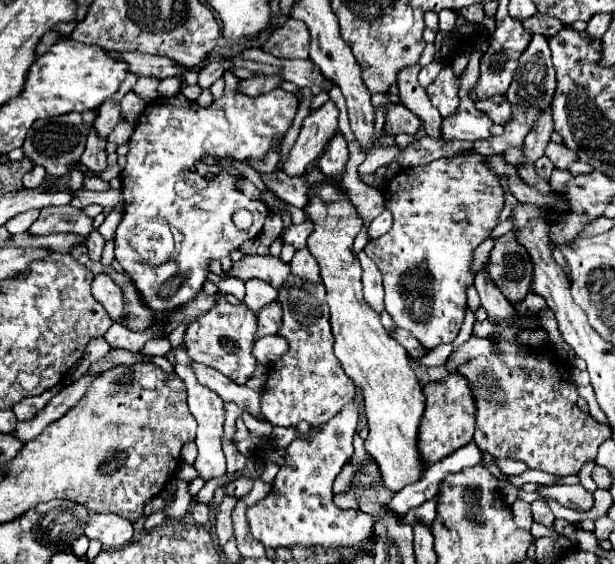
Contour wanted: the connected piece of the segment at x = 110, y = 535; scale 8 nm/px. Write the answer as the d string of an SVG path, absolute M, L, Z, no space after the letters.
M91 515L85 535L101 541L105 547L123 547L131 543L133 525L119 515Z

